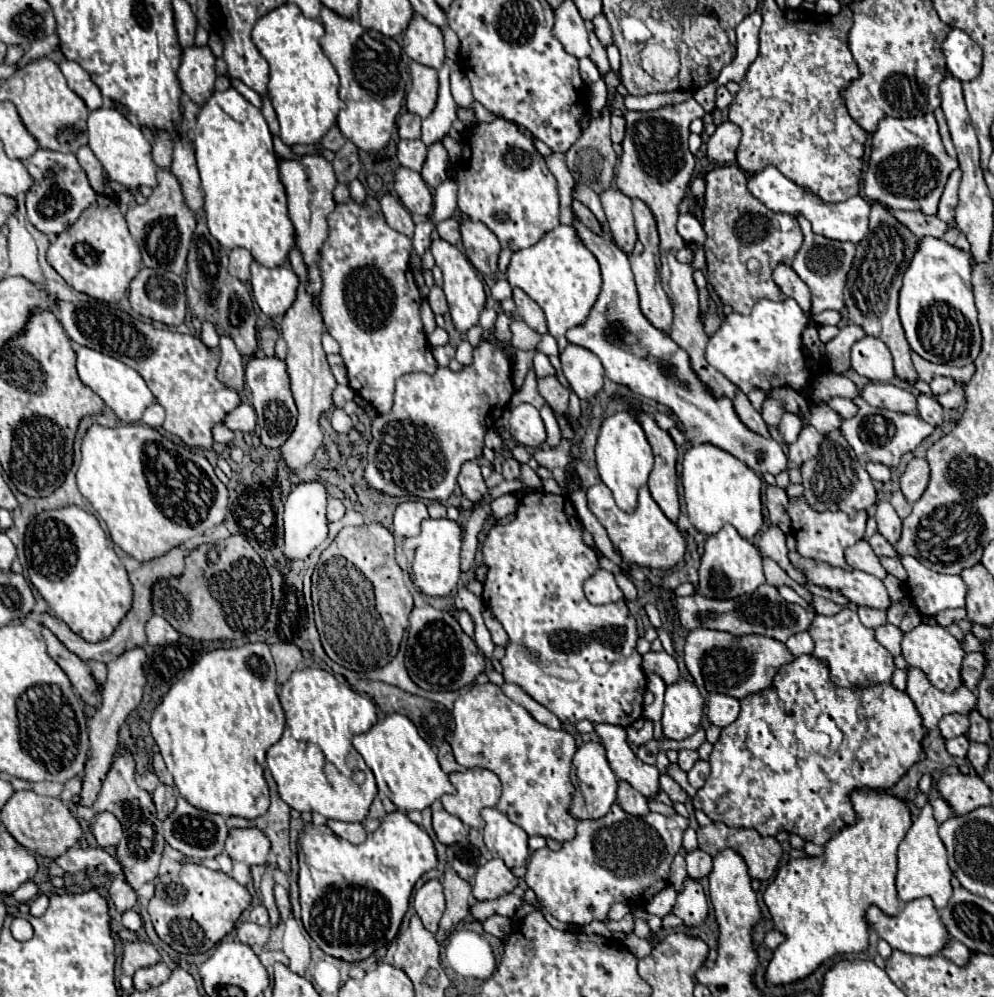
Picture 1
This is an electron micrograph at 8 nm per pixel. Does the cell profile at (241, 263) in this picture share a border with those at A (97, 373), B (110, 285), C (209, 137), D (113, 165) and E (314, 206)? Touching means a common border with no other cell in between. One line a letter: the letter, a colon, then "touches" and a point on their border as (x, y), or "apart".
A: apart
B: apart
C: touches (246, 249)
D: apart
E: apart

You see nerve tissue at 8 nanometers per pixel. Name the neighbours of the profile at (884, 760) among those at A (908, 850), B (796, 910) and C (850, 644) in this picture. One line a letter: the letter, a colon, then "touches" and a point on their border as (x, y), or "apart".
A: apart
B: touches (853, 807)
C: touches (844, 686)

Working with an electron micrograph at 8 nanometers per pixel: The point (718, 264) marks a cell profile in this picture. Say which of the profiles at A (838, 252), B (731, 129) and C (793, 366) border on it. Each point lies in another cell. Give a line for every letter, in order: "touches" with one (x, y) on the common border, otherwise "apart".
A: touches (801, 243)
B: touches (725, 163)
C: touches (755, 305)

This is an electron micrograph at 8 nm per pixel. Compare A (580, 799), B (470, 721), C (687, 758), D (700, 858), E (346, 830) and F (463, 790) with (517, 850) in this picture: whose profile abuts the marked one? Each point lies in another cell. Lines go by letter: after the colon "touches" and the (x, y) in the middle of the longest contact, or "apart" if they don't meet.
A: apart
B: touches (511, 821)
C: apart
D: apart
E: apart
F: touches (483, 818)

